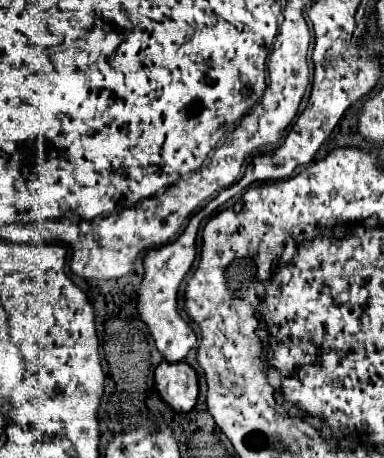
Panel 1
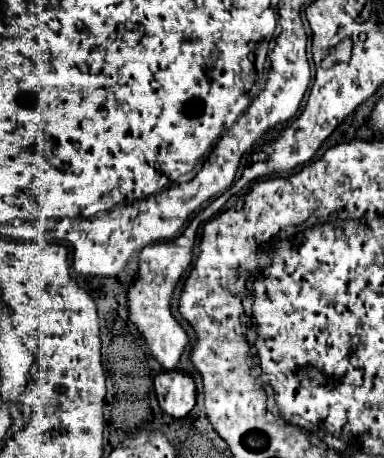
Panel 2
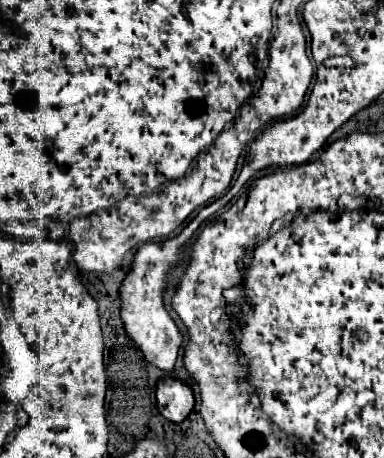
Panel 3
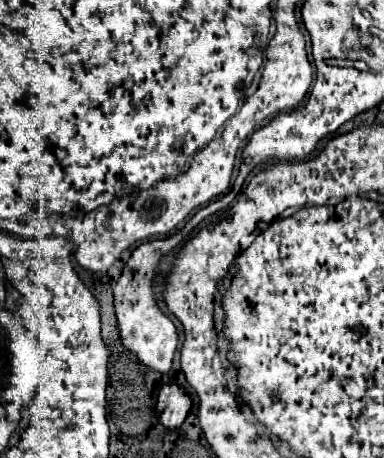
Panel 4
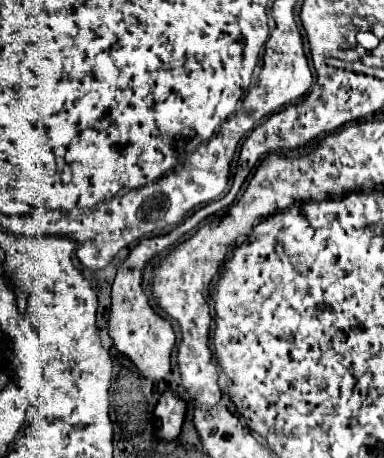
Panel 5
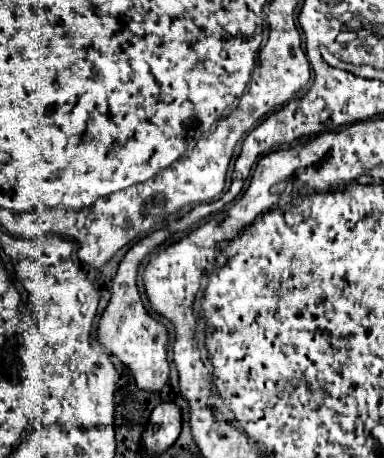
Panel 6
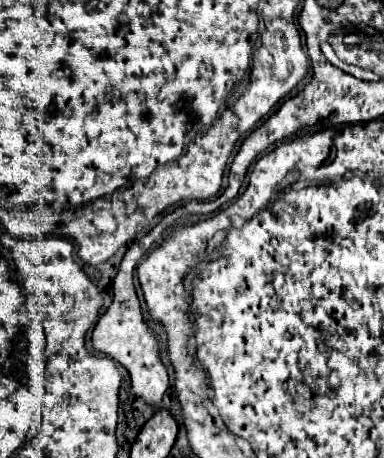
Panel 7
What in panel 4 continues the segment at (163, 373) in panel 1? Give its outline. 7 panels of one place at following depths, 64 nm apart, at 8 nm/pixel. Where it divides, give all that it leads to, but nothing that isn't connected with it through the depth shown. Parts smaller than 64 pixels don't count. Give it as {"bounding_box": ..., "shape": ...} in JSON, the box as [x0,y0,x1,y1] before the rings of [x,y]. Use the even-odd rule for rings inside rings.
{"bounding_box":[156,384,192,430],"shape":[[[164,384],[160,388],[156,414],[162,426],[166,426],[168,430],[178,430],[186,420],[190,408],[192,408],[192,400],[180,386]]]}

